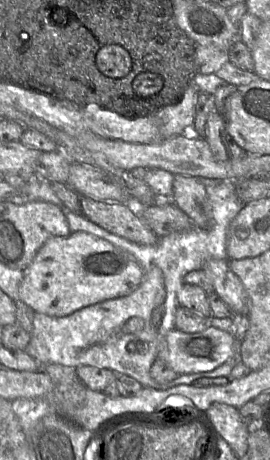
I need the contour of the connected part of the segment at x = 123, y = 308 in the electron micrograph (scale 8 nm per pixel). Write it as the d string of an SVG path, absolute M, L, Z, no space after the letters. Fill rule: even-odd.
M222 179L213 186L205 186L207 197L204 210L208 217L207 228L194 227L187 232L175 232L164 237L158 237L159 240L155 245L142 245L131 242L103 229L87 219L82 213L66 211L71 233L81 231L93 234L132 254L141 266L142 281L137 289L129 295L84 307L68 316L52 317L42 313L35 313L31 341L24 351L30 354L41 367L49 364L61 364L73 368L81 365L107 368L117 375L124 374L134 378L143 388L157 390L164 390L182 384L177 383L177 378L168 383L158 383L151 377L150 369L161 350L163 338L170 330L175 328L175 312L178 307L177 294L184 284L184 276L190 271L202 269L205 262L210 259L228 259L226 253L228 228L231 221L244 206L236 195L237 181L236 179ZM131 318L141 319L143 321L143 329L134 333L124 333L124 328L122 330L122 327Z

